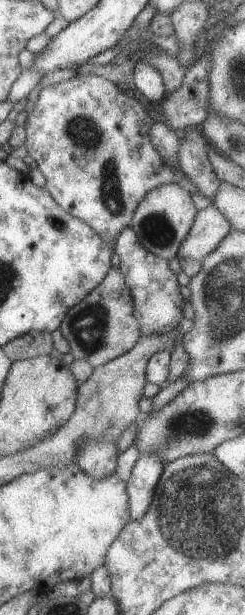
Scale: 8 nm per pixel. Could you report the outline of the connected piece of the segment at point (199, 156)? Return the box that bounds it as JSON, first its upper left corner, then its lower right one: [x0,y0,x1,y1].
[176,128,221,200]

